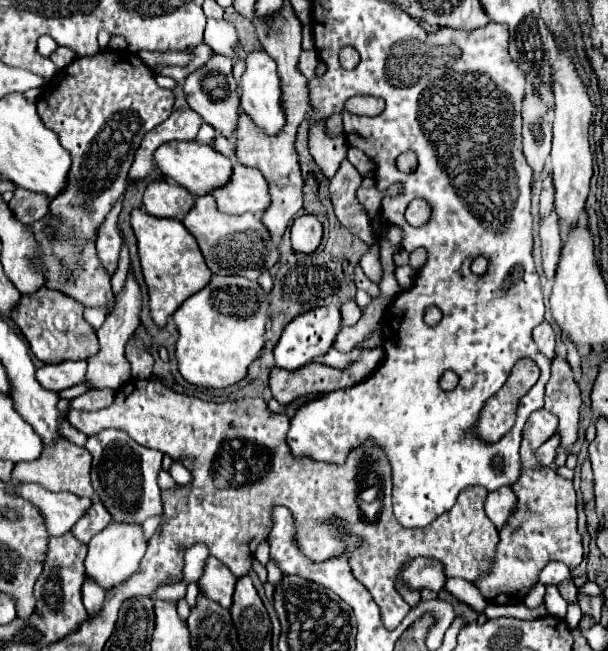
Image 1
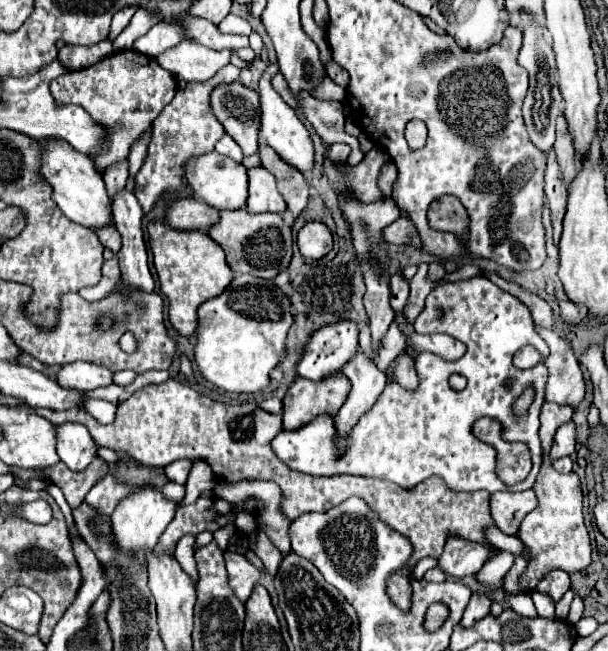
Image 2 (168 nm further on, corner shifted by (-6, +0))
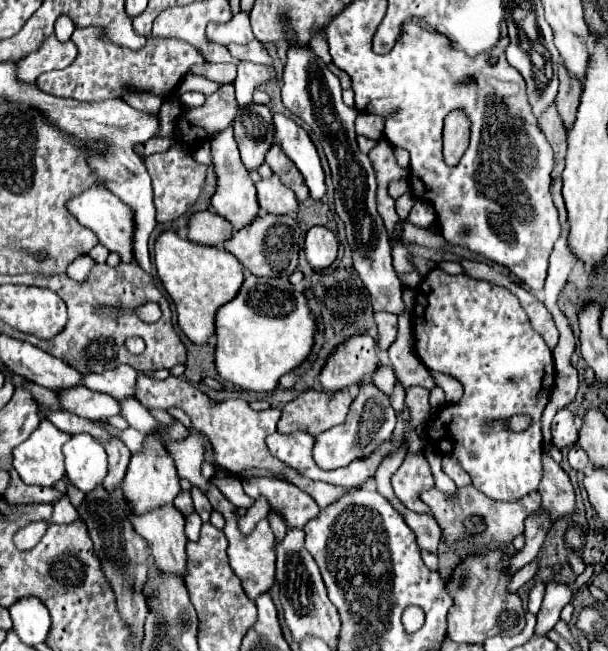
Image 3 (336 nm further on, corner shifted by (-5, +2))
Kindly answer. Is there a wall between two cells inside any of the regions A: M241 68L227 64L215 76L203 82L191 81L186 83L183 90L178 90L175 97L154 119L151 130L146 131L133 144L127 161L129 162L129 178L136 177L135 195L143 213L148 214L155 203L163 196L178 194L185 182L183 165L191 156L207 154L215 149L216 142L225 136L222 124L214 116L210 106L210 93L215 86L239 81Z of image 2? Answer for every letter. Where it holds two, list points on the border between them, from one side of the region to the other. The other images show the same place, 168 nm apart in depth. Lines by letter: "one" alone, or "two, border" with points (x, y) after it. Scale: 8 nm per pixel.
A: two, border (151, 130), (150, 138), (146, 143), (145, 157), (135, 174), (136, 176)

